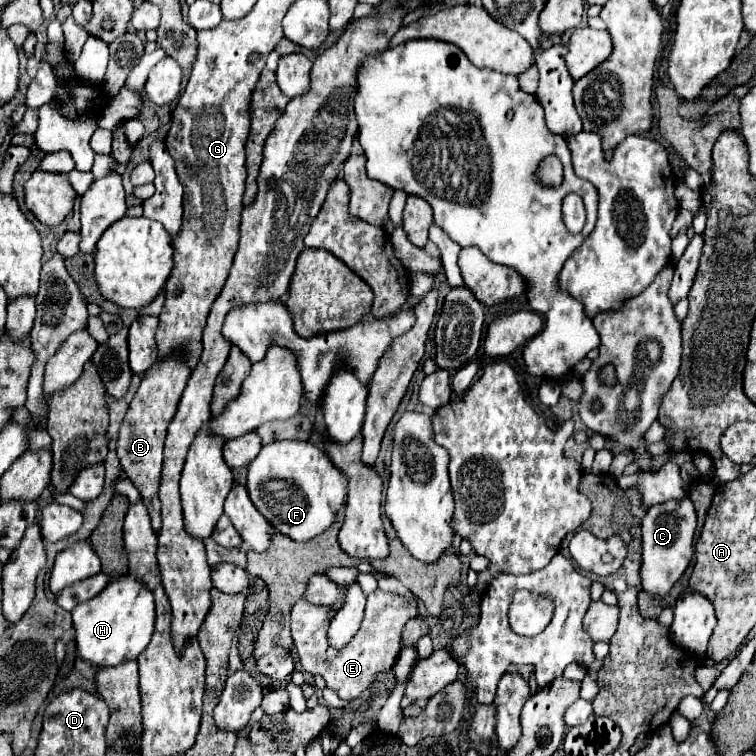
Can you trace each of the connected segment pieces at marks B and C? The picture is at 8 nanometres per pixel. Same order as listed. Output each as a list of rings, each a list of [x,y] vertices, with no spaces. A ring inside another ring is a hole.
[[[172,355],[164,359],[162,363],[156,363],[148,373],[144,373],[144,379],[140,383],[140,389],[136,391],[130,409],[122,421],[120,435],[118,435],[118,445],[116,453],[122,465],[122,471],[126,477],[134,483],[134,487],[140,491],[144,497],[144,503],[148,507],[150,519],[152,519],[152,529],[158,535],[160,525],[162,525],[162,515],[160,515],[160,501],[158,501],[158,485],[160,485],[160,471],[162,471],[162,449],[166,441],[166,431],[176,415],[180,397],[184,393],[184,387],[188,385],[190,371],[184,365],[180,355]]]
[[[676,499],[654,505],[646,511],[642,521],[642,567],[640,585],[642,591],[664,599],[672,585],[686,571],[694,553],[694,531],[696,531],[696,511],[690,499]]]

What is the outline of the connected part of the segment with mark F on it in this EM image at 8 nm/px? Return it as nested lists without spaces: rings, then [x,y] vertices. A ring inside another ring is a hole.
[[[276,441],[262,447],[260,455],[248,465],[248,493],[256,509],[272,527],[296,541],[308,541],[324,533],[346,501],[348,475],[310,441]]]

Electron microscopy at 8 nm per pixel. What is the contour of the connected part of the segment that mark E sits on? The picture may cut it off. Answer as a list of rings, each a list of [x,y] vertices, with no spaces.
[[[376,589],[374,593],[368,595],[364,621],[362,621],[358,633],[352,637],[352,641],[346,647],[336,649],[328,641],[328,629],[332,623],[330,605],[314,605],[314,603],[306,601],[306,597],[300,597],[290,609],[290,627],[292,627],[294,649],[300,657],[304,671],[308,671],[312,675],[322,675],[328,689],[336,691],[340,699],[350,701],[350,699],[360,697],[360,693],[376,679],[378,673],[384,673],[394,665],[398,651],[400,651],[404,623],[416,615],[418,615],[416,601],[404,601],[396,595]]]

